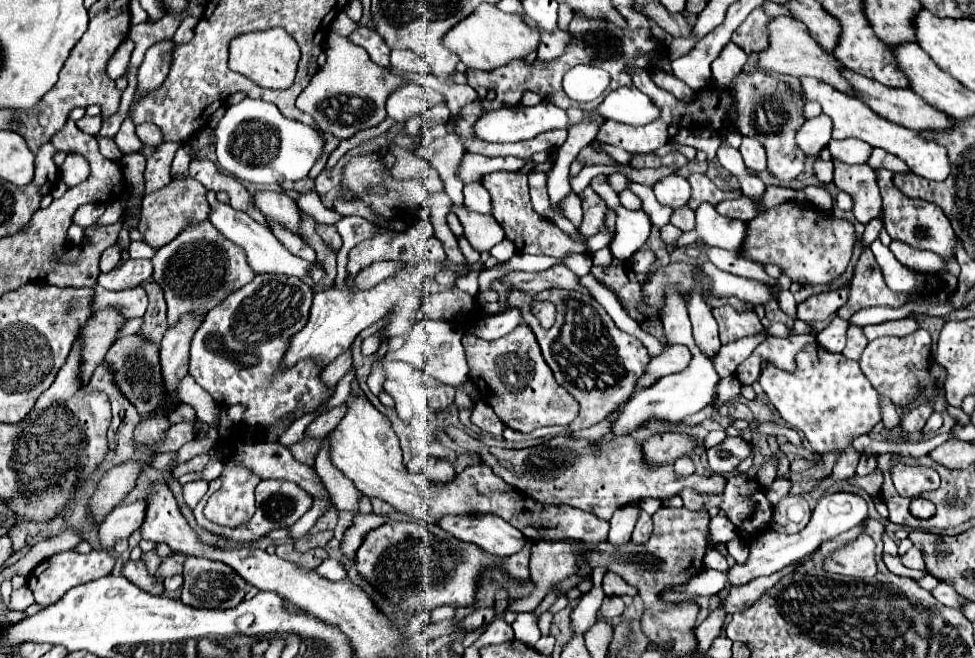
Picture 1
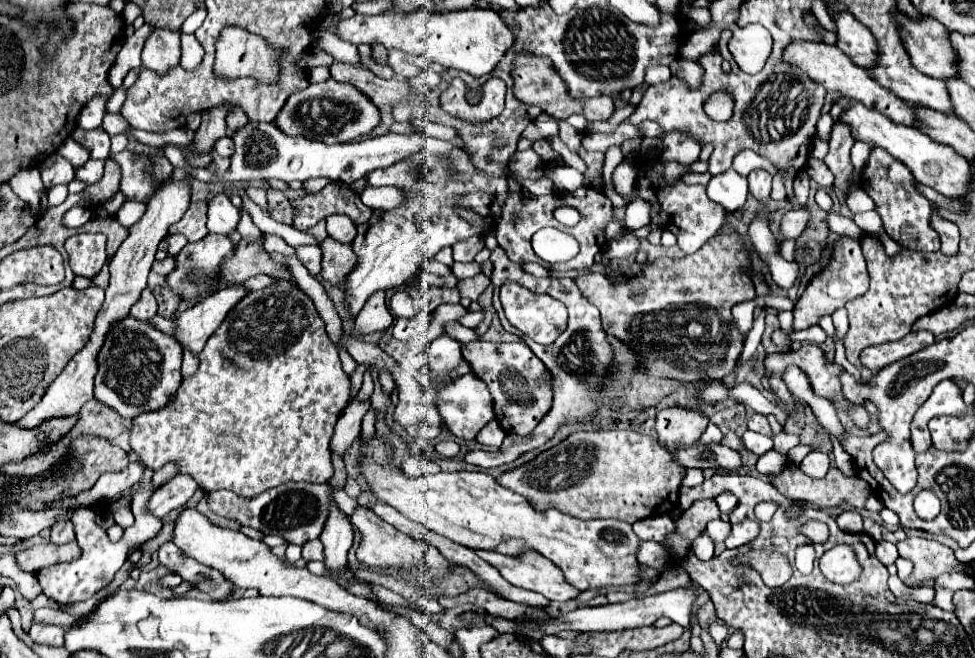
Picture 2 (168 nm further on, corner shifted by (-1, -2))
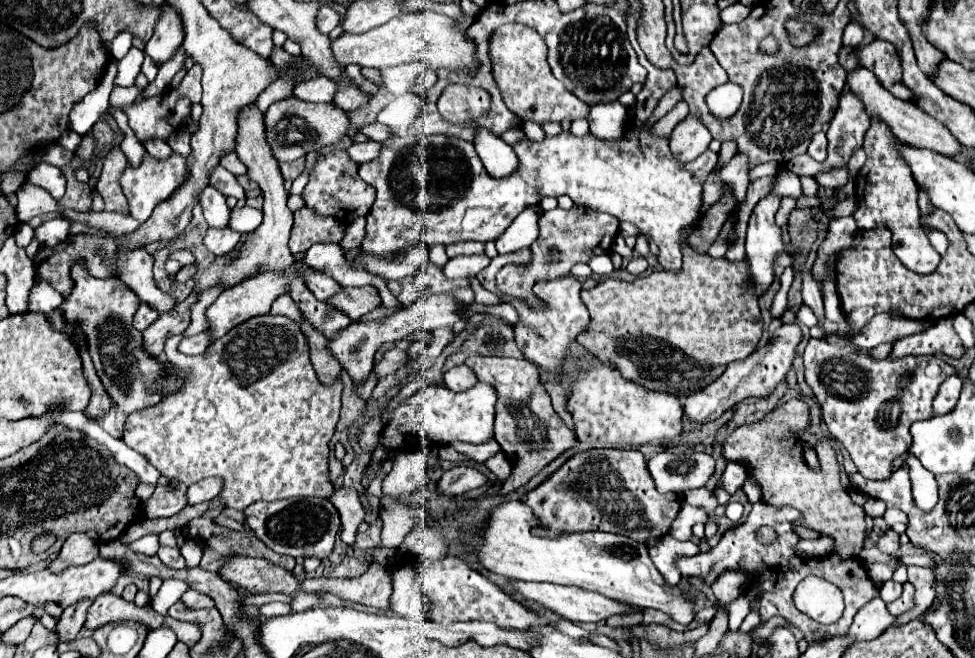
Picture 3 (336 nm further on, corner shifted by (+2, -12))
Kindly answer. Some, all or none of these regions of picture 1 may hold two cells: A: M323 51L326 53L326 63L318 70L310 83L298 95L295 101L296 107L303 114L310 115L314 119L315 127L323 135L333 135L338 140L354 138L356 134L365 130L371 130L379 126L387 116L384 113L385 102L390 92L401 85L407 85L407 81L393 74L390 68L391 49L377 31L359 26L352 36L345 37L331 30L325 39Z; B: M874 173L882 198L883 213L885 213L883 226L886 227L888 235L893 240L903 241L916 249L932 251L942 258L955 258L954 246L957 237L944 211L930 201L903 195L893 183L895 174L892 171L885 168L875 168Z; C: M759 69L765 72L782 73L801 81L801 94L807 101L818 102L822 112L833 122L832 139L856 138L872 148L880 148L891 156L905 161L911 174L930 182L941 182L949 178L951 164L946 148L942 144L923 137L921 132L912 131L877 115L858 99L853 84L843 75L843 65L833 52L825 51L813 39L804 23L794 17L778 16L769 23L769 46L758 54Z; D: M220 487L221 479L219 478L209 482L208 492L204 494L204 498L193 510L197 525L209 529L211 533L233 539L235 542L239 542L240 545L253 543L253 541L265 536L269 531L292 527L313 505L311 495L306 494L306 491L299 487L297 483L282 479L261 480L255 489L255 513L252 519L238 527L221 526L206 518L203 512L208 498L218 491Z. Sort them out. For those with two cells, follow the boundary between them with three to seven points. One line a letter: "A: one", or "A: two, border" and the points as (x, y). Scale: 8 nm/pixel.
A: two, border (348, 38), (355, 44), (358, 44), (374, 62), (388, 68)
B: one
C: two, border (800, 80), (803, 77), (813, 77), (826, 82), (845, 94), (855, 95)
D: one

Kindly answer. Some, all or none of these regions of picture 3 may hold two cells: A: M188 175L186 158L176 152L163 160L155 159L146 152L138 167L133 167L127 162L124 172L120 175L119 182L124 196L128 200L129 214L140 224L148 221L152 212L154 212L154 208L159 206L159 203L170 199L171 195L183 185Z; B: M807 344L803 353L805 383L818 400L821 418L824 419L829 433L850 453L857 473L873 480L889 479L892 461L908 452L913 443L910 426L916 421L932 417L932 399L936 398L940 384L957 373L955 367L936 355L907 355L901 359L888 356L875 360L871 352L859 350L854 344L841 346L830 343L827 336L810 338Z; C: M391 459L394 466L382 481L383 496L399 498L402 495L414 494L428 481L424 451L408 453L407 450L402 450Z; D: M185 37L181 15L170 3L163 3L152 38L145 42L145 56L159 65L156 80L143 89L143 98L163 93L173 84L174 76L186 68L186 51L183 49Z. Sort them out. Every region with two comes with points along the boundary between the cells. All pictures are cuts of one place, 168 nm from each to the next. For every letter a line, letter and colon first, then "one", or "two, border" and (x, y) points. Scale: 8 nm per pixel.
A: one
B: one
C: one
D: two, border (182, 46), (167, 61), (159, 65)

